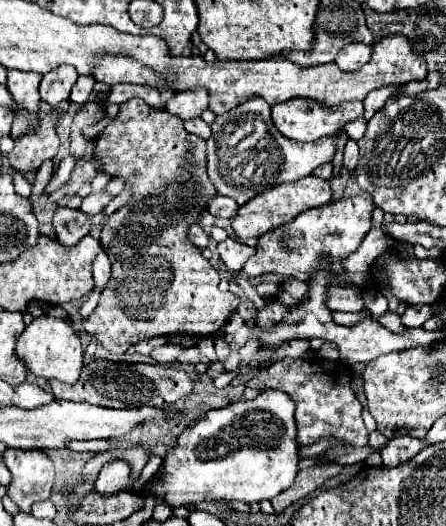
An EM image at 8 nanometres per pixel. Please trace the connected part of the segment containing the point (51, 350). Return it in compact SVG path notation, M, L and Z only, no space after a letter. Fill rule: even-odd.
M48 315L36 317L24 333L18 337L16 357L26 365L30 373L44 379L62 379L64 383L76 383L82 373L82 345L78 333L68 319L54 319Z

